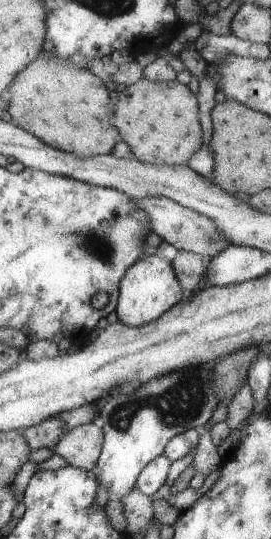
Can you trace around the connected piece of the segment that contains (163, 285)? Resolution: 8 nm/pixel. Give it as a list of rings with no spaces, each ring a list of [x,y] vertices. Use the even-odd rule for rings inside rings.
[[[143,254],[140,259],[128,268],[120,282],[116,313],[118,322],[128,327],[142,327],[159,319],[169,309],[182,303],[188,294],[182,289],[173,270],[172,261],[157,254]]]

